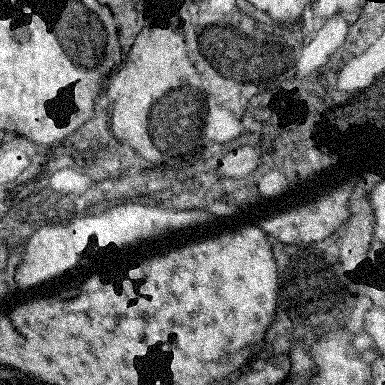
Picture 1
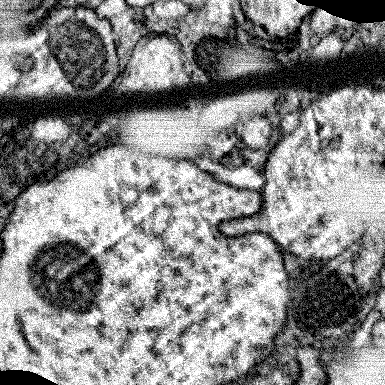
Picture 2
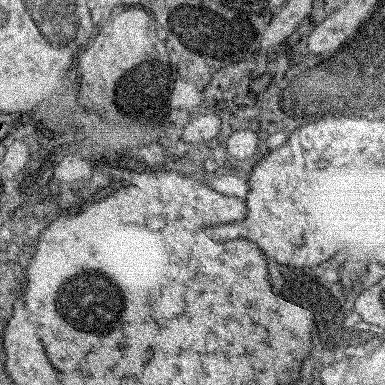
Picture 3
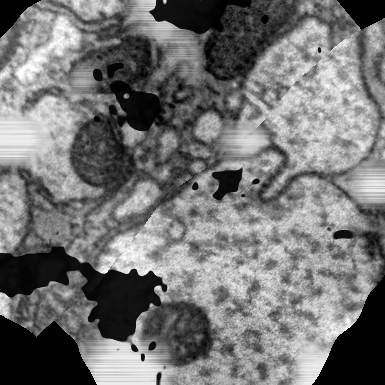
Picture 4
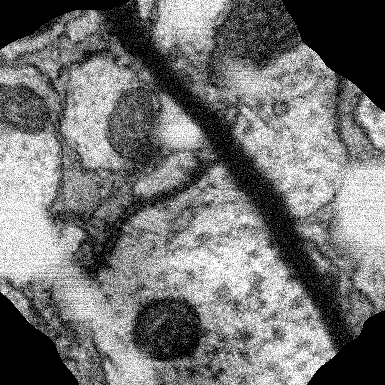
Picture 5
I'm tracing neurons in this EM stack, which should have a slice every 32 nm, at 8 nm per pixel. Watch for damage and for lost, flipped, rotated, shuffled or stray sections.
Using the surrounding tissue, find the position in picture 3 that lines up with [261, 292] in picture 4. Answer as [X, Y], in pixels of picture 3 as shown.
[184, 322]

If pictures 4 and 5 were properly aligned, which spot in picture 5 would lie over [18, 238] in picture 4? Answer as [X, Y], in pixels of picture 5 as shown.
[45, 200]

